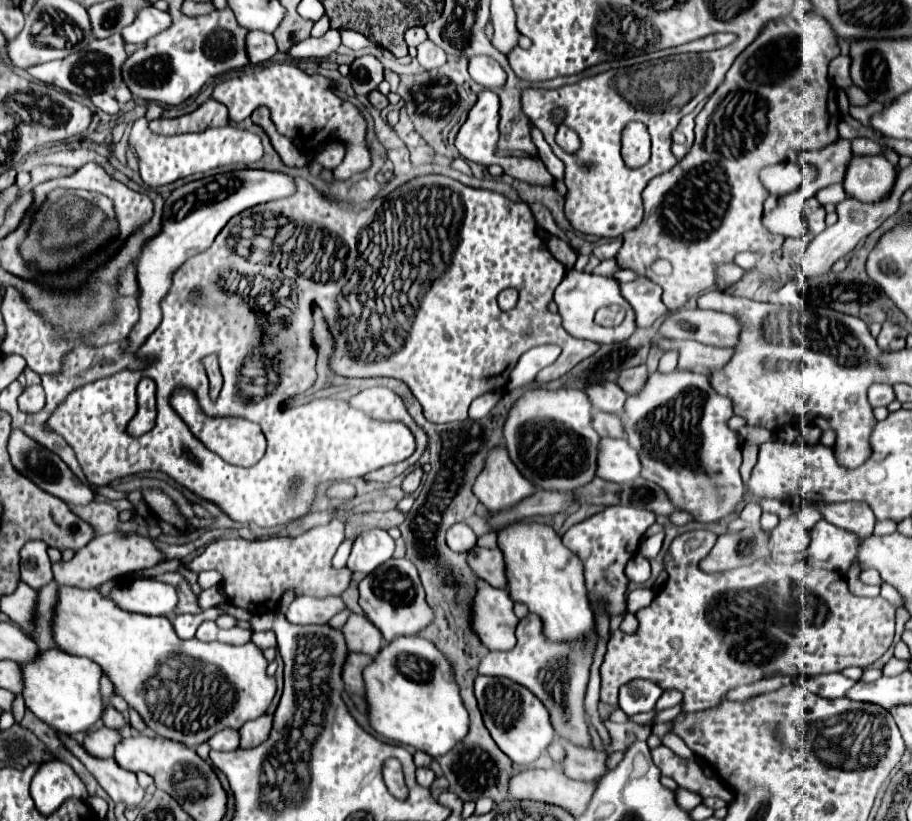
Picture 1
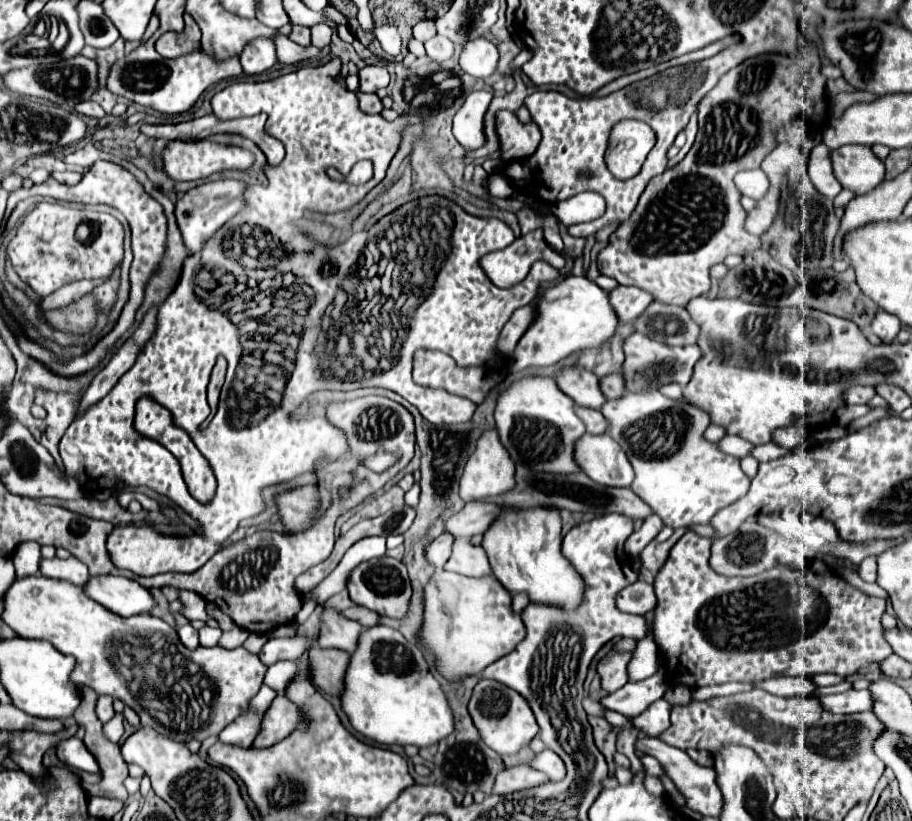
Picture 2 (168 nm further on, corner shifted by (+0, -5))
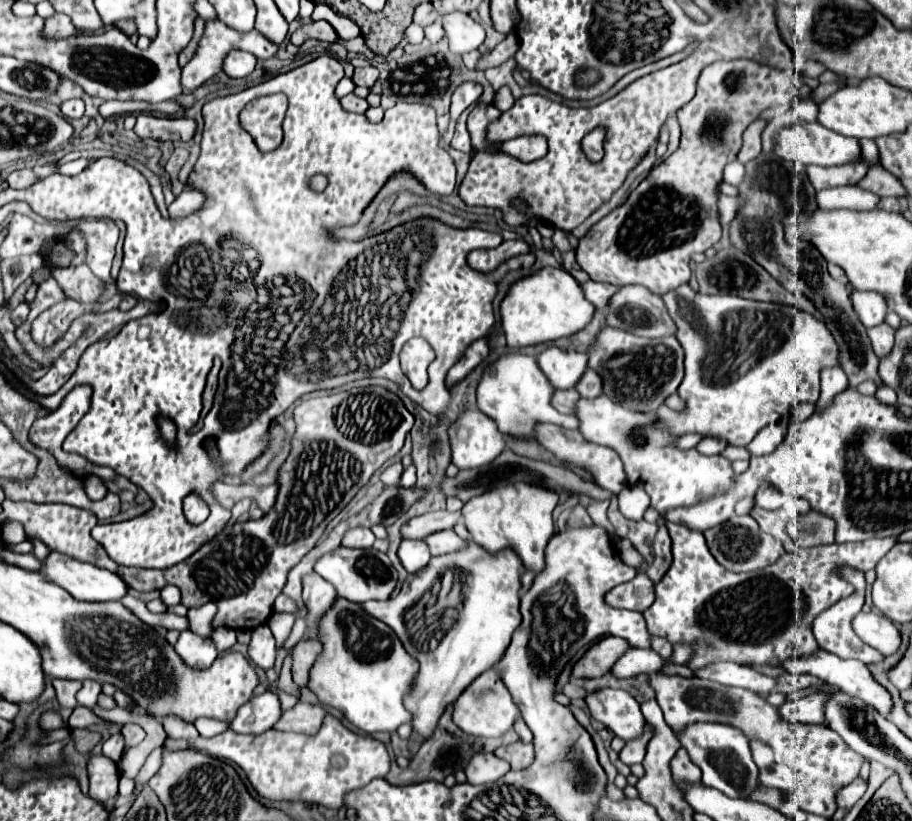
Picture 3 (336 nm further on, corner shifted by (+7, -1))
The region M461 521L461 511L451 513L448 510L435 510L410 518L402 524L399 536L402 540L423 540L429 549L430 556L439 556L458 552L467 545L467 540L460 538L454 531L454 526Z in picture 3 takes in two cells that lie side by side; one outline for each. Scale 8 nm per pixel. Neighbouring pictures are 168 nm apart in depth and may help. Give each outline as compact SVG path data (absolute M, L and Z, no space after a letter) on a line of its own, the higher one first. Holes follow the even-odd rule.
M435 510L410 518L402 524L399 536L402 540L424 540L430 533L453 529L461 521L461 511Z
M443 529L424 537L430 556L439 556L458 552L467 545L467 540L460 538L453 529Z

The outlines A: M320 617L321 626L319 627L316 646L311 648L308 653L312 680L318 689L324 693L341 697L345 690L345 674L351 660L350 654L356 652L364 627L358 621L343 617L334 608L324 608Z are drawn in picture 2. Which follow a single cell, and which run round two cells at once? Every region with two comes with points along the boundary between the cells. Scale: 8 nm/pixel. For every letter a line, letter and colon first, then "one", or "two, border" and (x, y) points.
A: two, border (316, 646), (341, 648), (350, 653)

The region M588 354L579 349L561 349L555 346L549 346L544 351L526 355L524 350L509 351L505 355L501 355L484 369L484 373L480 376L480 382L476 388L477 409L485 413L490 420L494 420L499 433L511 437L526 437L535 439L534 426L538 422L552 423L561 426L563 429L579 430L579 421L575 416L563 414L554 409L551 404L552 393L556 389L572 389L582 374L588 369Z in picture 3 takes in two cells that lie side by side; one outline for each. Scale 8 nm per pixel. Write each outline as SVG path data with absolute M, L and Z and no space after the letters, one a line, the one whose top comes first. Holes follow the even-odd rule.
M549 346L536 353L538 367L553 388L572 389L588 369L588 354L579 349Z
M524 350L509 351L488 365L480 376L476 388L477 409L494 420L499 433L505 436L535 439L534 426L538 422L579 430L579 421L575 416L554 409L551 404L553 392L554 388L538 367L534 353L526 355Z

